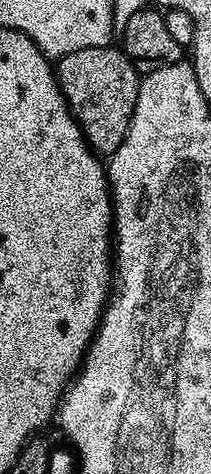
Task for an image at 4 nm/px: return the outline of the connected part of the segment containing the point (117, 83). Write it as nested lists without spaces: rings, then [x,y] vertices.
[[[113,44],[79,48],[79,52],[56,59],[55,73],[57,83],[65,94],[65,101],[85,133],[85,141],[98,155],[114,154],[127,136],[141,83],[139,72],[124,49]]]

